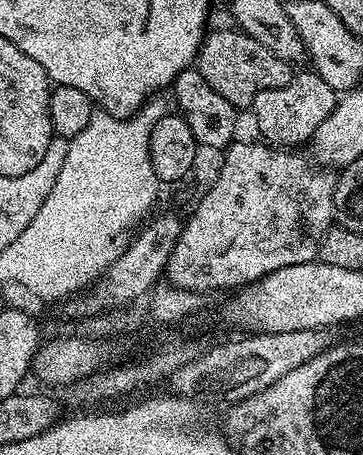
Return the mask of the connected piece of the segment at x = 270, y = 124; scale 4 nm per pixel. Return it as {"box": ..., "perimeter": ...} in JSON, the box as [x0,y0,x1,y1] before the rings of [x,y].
{"box":[251,71,339,147],"perimeter":[[[306,71],[298,72],[287,83],[287,87],[277,87],[271,91],[261,91],[255,95],[251,106],[253,121],[257,124],[257,129],[262,133],[264,140],[273,147],[297,147],[312,142],[315,131],[333,114],[334,107],[337,106],[339,95],[317,73]]]}

